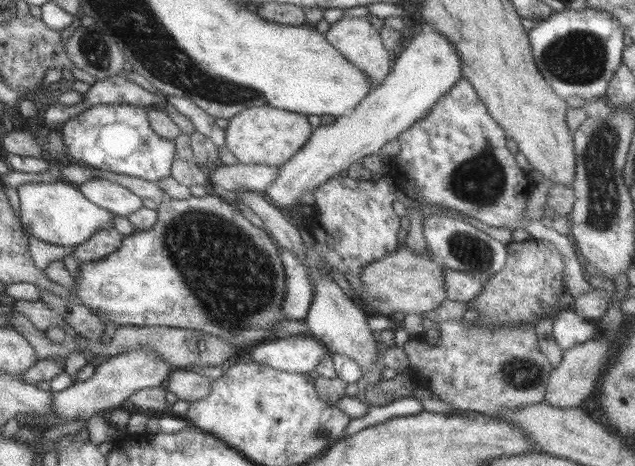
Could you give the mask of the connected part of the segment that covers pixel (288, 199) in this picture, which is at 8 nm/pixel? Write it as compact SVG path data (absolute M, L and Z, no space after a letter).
M426 23L428 28L411 40L404 43L401 49L394 54L393 69L386 77L386 80L371 88L368 94L345 115L339 116L331 125L320 125L315 129L314 135L309 138L304 146L288 162L279 165L278 178L274 184L264 193L268 201L276 205L278 209L290 212L294 206L301 203L300 197L306 191L315 191L330 178L340 175L351 164L362 160L368 154L379 154L380 148L387 142L397 138L402 131L412 126L422 115L430 110L430 107L460 78L461 73L460 57L455 48L439 32L436 32L431 25Z

